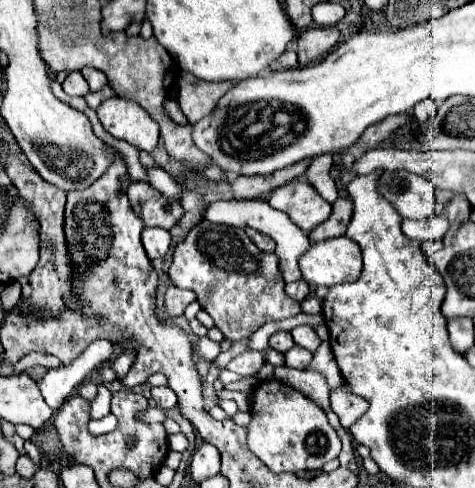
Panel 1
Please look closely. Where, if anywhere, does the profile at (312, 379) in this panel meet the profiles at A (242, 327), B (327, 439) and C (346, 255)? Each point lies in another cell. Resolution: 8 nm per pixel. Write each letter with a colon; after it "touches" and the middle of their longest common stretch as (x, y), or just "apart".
A: apart
B: touches (300, 392)
C: apart

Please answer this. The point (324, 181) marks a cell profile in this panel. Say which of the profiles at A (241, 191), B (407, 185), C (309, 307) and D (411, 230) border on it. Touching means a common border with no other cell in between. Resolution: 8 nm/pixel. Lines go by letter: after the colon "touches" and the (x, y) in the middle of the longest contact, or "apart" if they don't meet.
A: touches (308, 168)
B: apart
C: apart
D: apart

